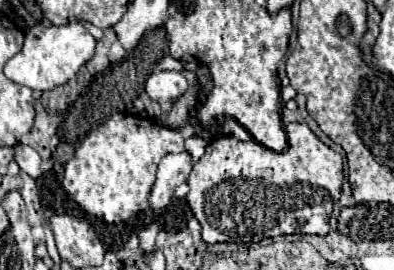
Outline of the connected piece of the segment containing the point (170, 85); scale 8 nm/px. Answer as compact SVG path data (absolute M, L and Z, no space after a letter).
M153 71L147 79L145 91L151 99L171 99L181 97L189 87L189 81L179 71Z

